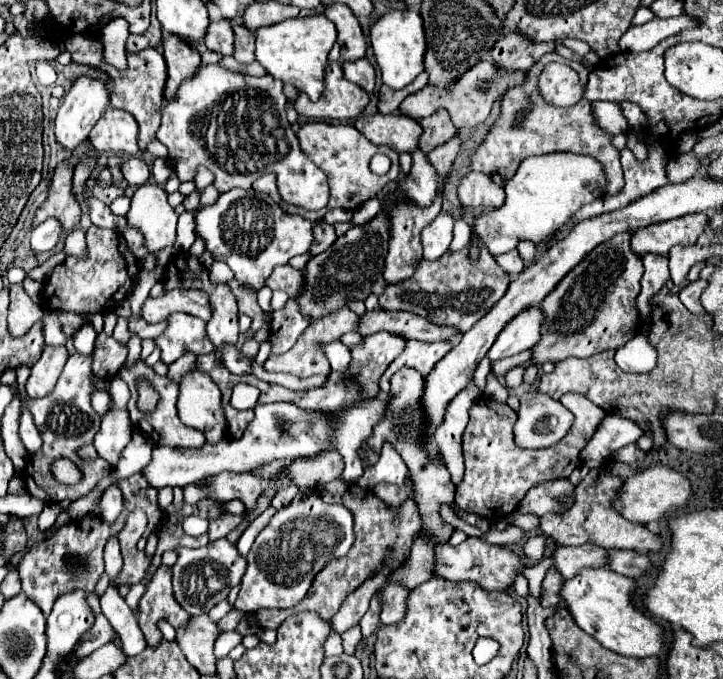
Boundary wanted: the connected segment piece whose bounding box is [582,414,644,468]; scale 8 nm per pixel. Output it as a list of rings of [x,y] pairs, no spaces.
[[[608,414],[606,420],[600,424],[598,432],[582,450],[582,460],[588,468],[600,468],[602,464],[606,464],[606,460],[610,460],[614,450],[636,442],[642,434],[644,432],[636,422],[616,414]]]

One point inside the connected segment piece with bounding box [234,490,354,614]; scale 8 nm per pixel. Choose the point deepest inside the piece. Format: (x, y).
(303, 536)

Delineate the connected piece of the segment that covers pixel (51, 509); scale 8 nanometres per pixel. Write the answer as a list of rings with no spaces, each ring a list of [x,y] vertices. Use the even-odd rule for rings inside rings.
[[[57,502],[47,504],[38,516],[39,529],[41,531],[49,529],[63,511],[64,509]]]

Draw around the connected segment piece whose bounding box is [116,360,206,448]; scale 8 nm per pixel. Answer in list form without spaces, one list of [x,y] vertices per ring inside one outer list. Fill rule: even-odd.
[[[144,360],[134,362],[132,368],[122,366],[122,368],[118,370],[116,376],[122,378],[122,380],[126,380],[128,386],[130,386],[132,396],[130,396],[130,400],[128,400],[128,410],[130,410],[132,414],[140,414],[140,412],[136,410],[136,406],[134,406],[134,404],[136,404],[136,390],[134,390],[134,380],[136,380],[136,378],[146,378],[146,380],[148,380],[148,382],[150,382],[158,392],[160,392],[160,402],[158,402],[156,410],[154,410],[152,414],[148,414],[148,416],[140,414],[140,420],[134,420],[134,422],[132,422],[136,428],[140,428],[140,424],[146,424],[146,426],[150,428],[152,440],[154,440],[156,444],[164,444],[164,446],[182,446],[182,448],[200,448],[200,446],[206,442],[204,436],[202,436],[196,428],[184,426],[184,424],[180,422],[180,418],[178,418],[178,410],[176,410],[176,402],[178,402],[178,384],[172,384],[168,378],[158,376],[150,366],[144,364]]]

